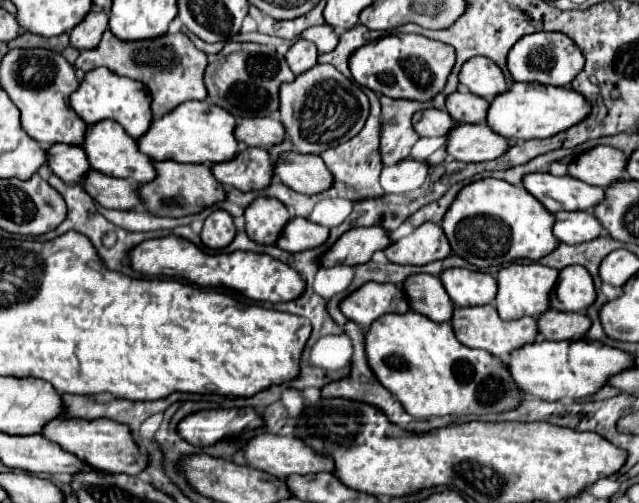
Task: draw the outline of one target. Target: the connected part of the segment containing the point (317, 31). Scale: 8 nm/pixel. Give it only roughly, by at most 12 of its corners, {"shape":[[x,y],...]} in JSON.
{"shape":[[331,25],[311,27],[303,39],[317,45],[319,53],[329,53],[339,43],[339,33]]}

